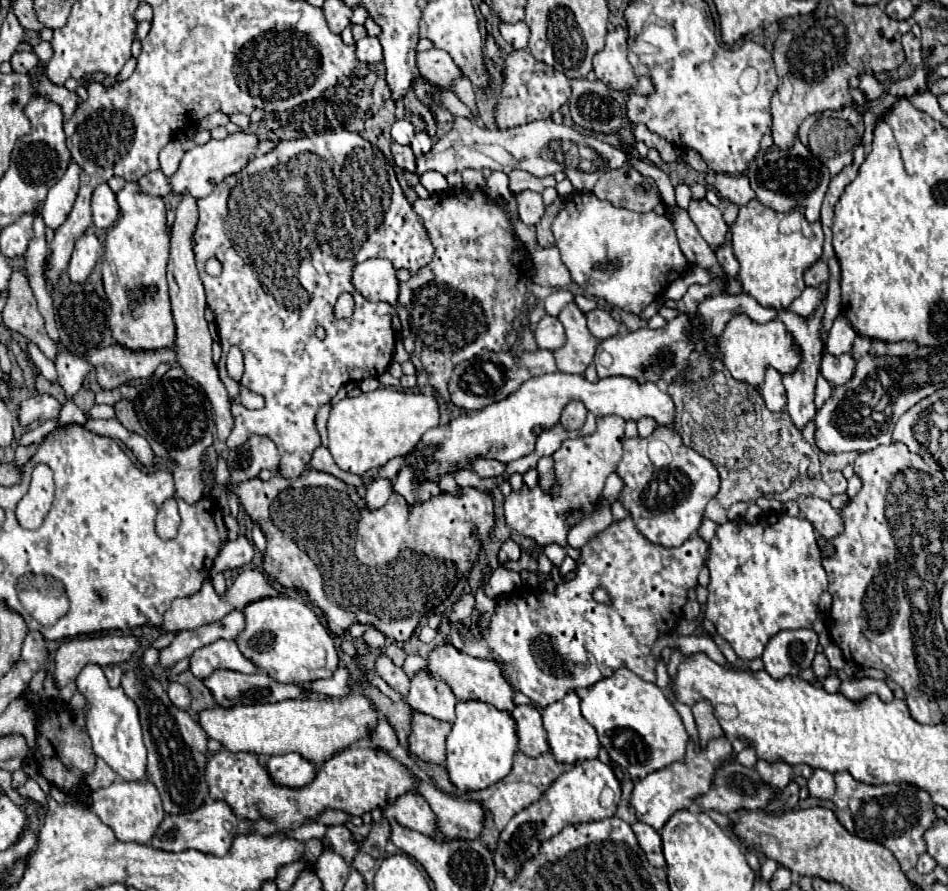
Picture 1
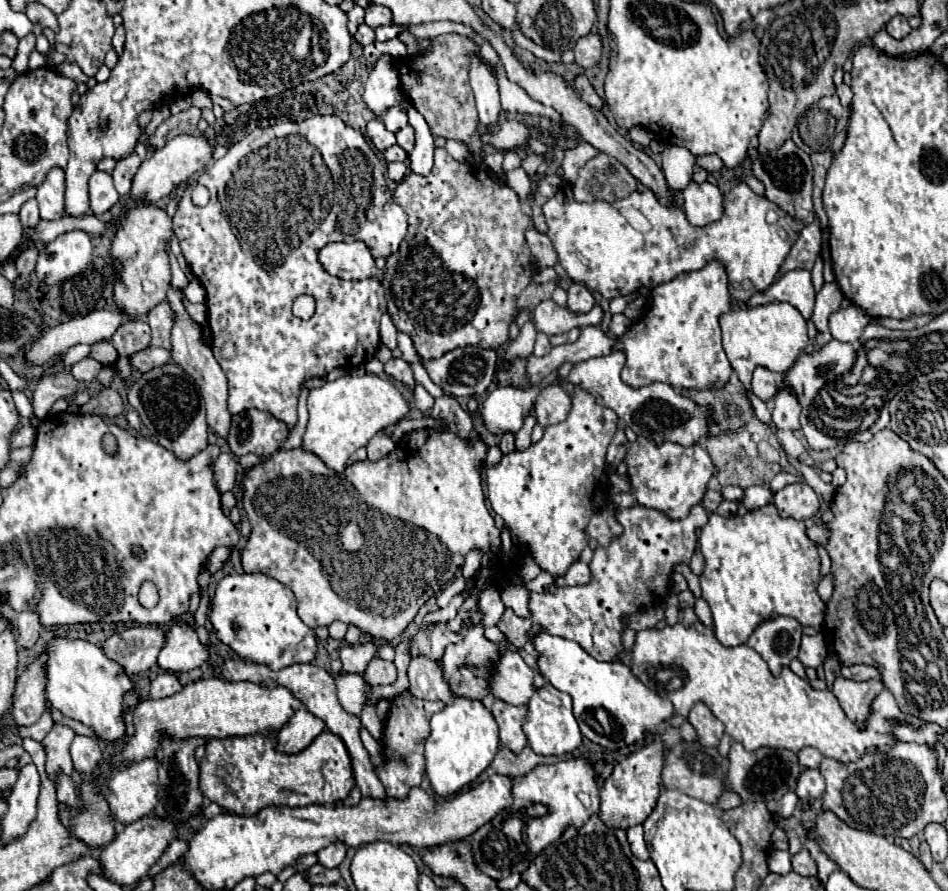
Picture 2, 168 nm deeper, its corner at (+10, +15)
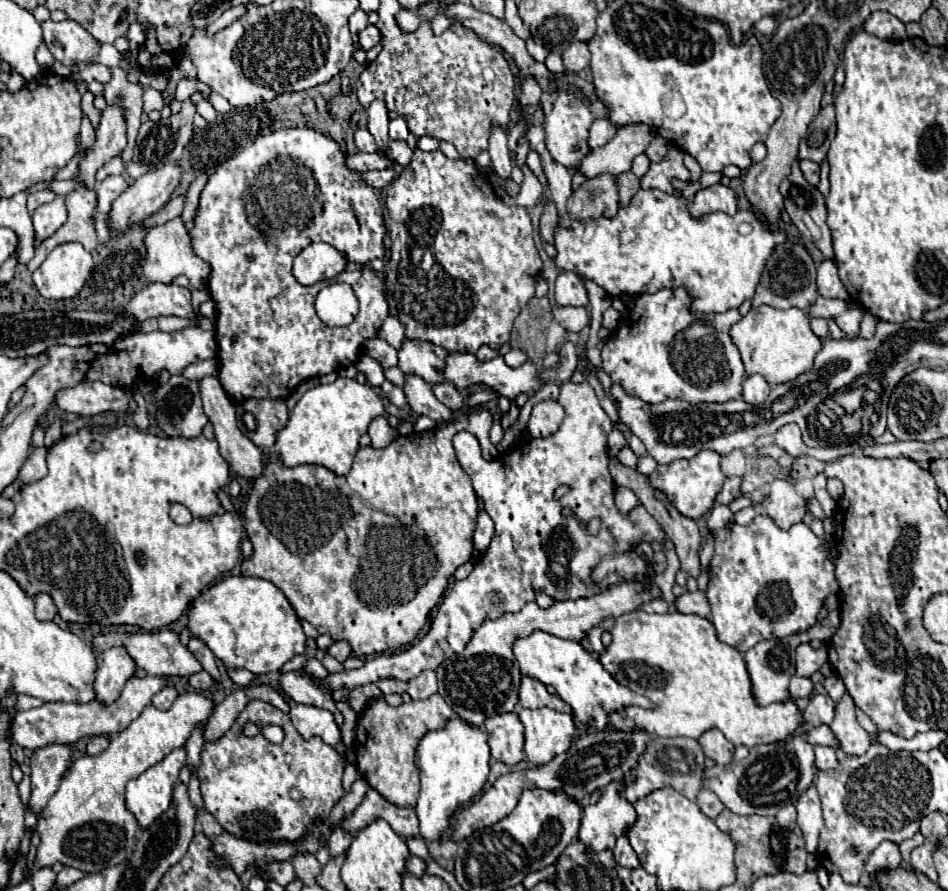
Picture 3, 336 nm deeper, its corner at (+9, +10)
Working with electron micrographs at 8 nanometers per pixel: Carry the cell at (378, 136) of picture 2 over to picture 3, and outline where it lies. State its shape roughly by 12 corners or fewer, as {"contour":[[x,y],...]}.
{"contour":[[356,129],[354,143],[362,153],[376,153],[368,129]]}

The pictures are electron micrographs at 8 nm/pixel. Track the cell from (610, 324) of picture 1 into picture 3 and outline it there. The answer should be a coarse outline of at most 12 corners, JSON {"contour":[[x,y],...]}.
{"contour":[[572,271],[556,279],[558,305],[586,307],[588,293]]}

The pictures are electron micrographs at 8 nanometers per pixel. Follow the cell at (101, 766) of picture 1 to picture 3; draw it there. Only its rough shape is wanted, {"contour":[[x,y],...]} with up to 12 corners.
{"contour":[[106,735],[88,739],[86,753],[96,755],[108,747]]}

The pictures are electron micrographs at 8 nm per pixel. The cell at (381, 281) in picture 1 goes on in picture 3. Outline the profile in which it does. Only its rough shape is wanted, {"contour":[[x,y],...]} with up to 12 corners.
{"contour":[[312,243],[294,257],[292,275],[314,285],[342,273],[332,245]]}

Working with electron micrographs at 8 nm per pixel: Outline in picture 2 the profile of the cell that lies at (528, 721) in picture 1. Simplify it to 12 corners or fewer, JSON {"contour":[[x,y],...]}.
{"contour":[[495,700],[501,742],[519,754],[527,744],[527,706]]}

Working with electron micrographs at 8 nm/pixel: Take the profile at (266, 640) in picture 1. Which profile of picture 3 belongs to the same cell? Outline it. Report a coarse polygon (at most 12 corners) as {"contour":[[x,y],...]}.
{"contour":[[228,575],[188,609],[228,669],[280,671],[306,635],[260,577]]}

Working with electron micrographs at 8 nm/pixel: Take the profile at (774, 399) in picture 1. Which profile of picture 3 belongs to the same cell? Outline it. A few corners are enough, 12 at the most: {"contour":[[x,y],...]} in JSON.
{"contour":[[748,375],[742,399],[760,405],[770,393],[770,385],[760,375]]}

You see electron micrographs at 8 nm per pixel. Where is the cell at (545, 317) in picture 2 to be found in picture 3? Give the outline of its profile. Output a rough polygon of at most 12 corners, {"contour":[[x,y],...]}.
{"contour":[[554,307],[554,319],[568,331],[590,323],[586,307]]}

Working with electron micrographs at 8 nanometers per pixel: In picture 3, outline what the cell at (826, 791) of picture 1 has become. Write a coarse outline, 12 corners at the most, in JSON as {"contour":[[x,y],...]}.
{"contour":[[814,787],[800,795],[798,827],[804,849],[816,853],[824,825],[820,797]]}

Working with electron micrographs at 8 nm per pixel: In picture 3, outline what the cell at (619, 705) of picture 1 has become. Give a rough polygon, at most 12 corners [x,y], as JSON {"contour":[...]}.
{"contour":[[544,631],[512,645],[522,675],[552,685],[576,723],[652,709],[580,643]]}

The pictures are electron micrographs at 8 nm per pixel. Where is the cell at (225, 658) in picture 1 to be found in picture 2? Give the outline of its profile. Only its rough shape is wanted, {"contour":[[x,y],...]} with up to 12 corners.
{"contour":[[173,624],[159,666],[175,674],[199,668],[211,648],[189,626]]}

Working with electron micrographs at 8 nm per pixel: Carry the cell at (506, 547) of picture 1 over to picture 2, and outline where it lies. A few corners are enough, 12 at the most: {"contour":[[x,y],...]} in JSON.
{"contour":[[417,430],[243,478],[241,556],[309,628],[393,640],[499,552],[487,446]]}

